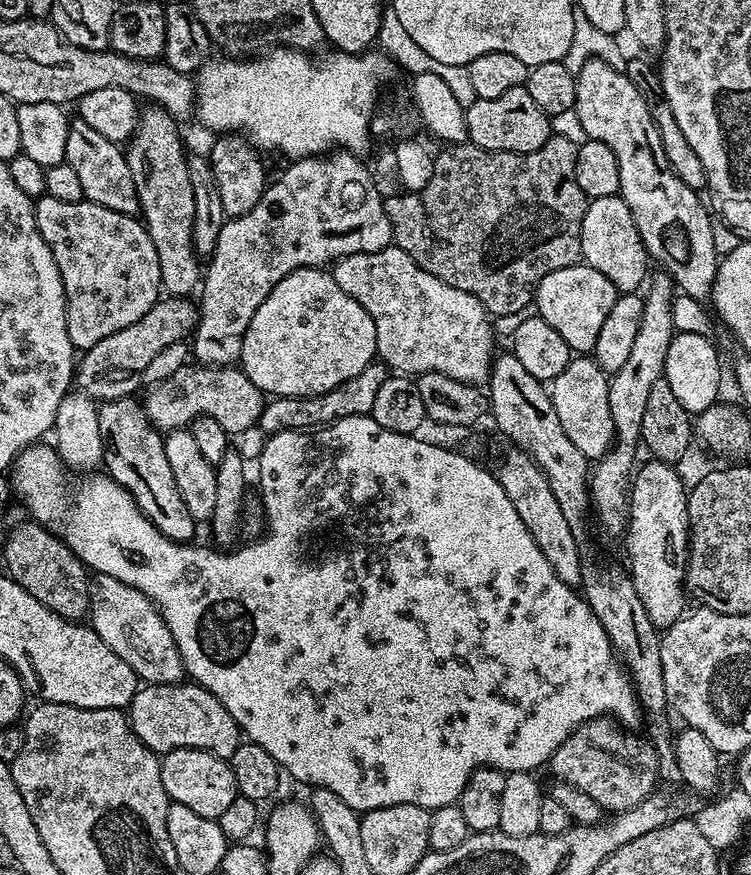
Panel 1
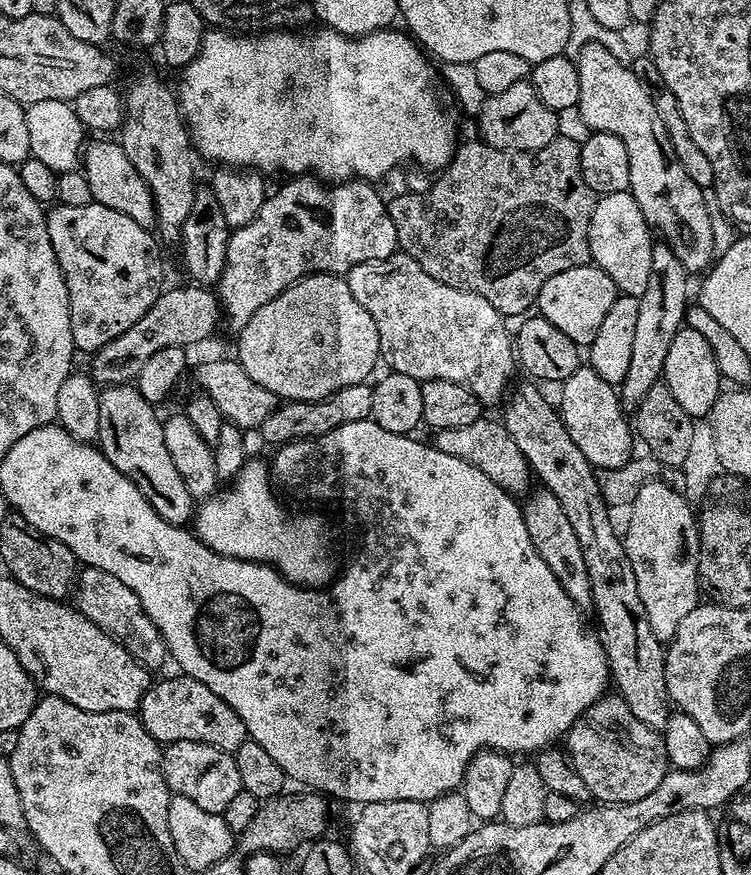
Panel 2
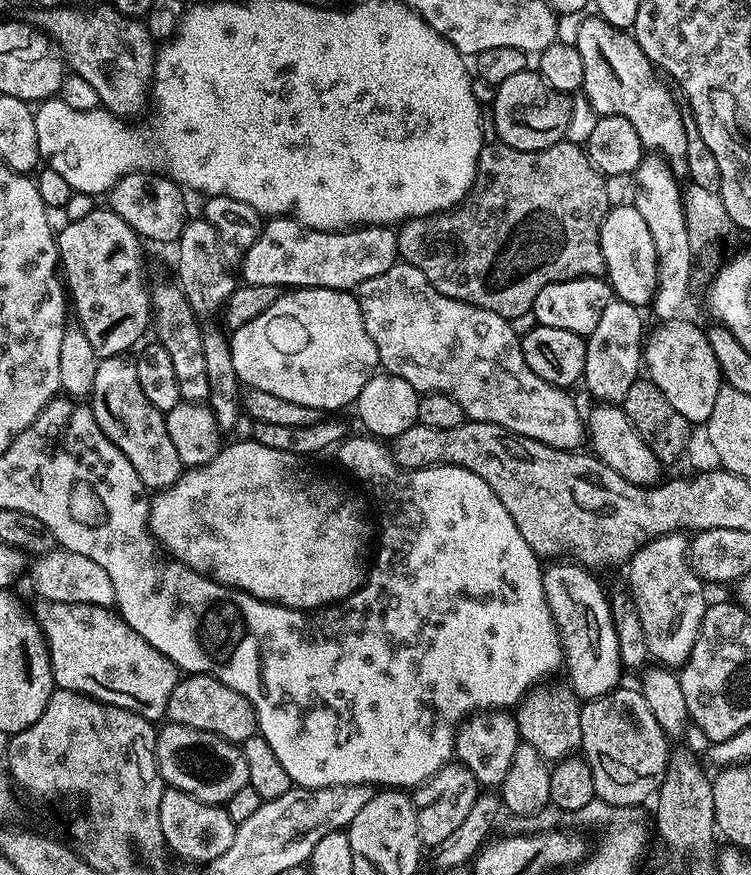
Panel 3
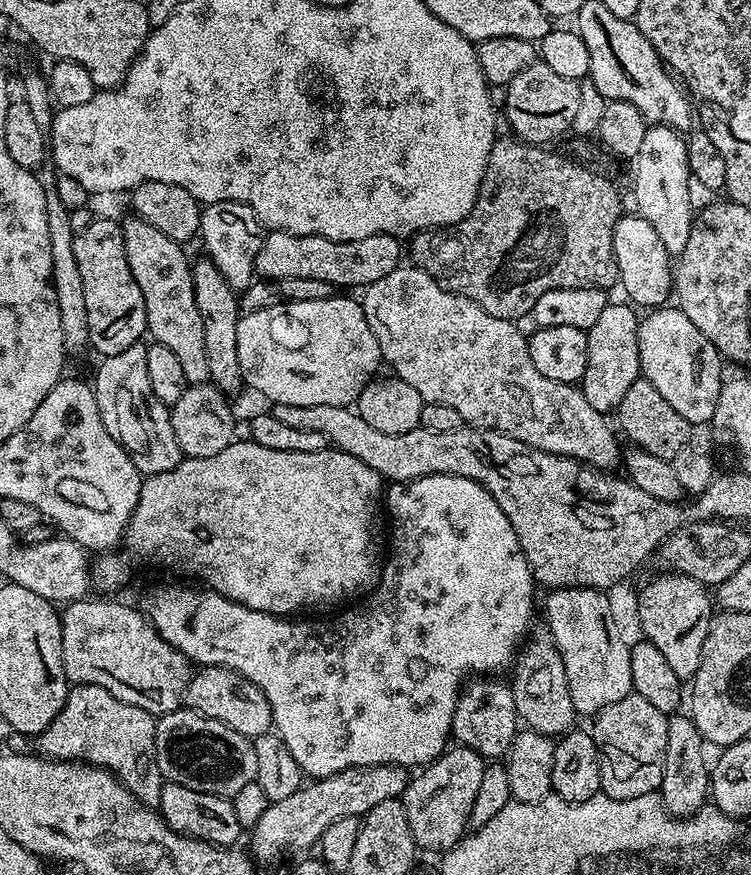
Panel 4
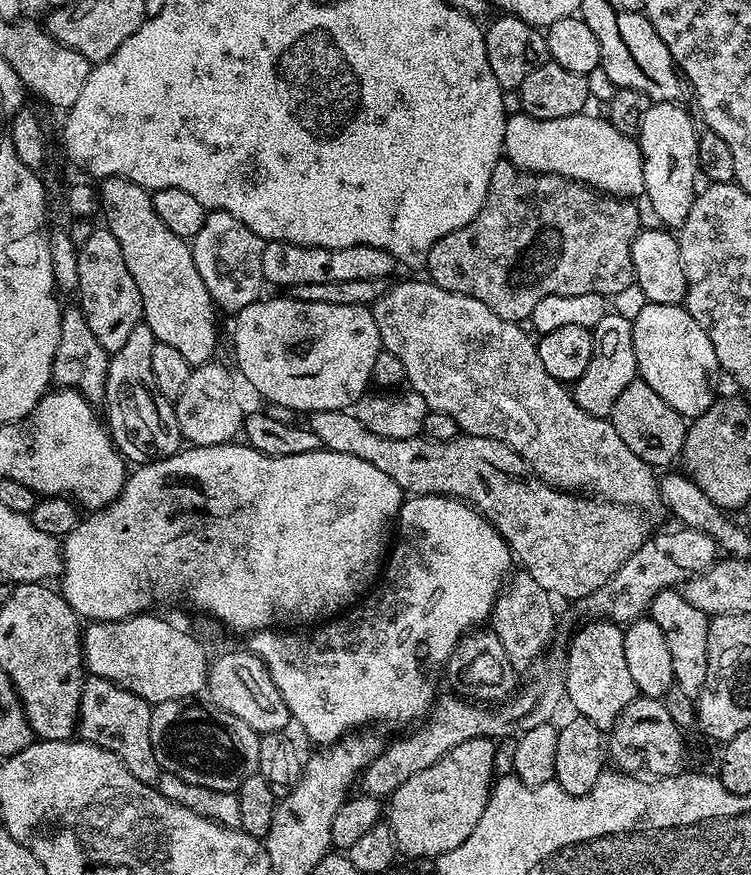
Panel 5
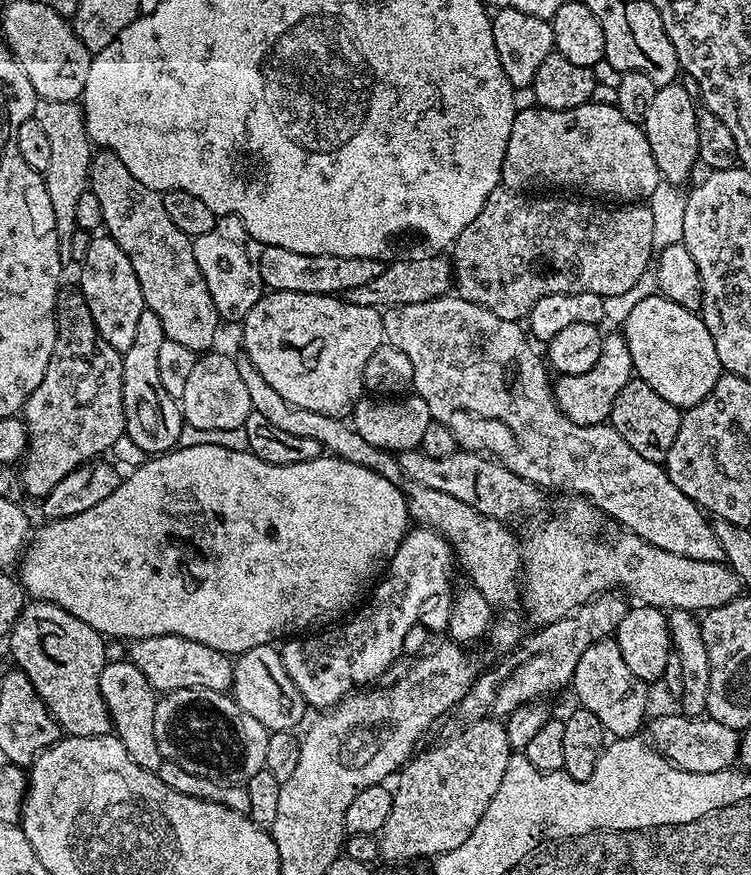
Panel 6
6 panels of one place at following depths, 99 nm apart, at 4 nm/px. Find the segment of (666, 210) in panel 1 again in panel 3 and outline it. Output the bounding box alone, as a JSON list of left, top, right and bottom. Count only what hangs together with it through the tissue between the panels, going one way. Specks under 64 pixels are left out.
[575,16,687,177]

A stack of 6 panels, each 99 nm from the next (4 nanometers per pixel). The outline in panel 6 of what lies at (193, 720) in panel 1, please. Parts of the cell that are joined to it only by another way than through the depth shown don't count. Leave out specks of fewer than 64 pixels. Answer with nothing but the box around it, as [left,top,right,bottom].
[230,644,306,732]

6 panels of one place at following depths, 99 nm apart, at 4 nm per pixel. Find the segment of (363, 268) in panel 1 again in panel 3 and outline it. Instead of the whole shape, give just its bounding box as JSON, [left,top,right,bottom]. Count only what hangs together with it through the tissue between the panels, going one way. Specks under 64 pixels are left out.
[358,262,586,450]

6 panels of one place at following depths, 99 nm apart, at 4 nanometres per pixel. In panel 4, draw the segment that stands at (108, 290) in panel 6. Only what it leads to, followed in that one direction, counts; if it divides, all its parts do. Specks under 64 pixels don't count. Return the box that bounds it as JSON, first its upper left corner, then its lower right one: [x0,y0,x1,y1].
[74,218,148,358]

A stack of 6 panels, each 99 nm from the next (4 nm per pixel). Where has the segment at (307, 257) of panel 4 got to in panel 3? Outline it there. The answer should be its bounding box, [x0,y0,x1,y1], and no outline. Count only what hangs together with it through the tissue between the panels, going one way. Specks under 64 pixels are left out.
[239,216,400,290]

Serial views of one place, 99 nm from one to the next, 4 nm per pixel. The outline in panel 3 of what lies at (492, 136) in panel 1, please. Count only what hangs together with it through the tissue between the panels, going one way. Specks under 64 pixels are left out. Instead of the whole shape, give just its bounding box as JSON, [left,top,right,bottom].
[490,70,572,152]

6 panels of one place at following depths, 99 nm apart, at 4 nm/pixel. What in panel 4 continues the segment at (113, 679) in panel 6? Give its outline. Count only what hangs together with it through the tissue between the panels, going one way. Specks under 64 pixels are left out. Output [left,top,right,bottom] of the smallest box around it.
[35,684,166,806]

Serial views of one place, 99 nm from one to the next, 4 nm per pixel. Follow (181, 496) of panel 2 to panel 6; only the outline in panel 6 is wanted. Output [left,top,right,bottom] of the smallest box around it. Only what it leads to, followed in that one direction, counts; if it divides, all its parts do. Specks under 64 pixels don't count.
[122,308,185,454]

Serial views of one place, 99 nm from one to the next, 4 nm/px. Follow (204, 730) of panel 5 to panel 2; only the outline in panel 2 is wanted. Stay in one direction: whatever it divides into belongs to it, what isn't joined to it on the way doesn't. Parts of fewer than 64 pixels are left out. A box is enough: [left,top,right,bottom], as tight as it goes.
[162,740,242,814]

